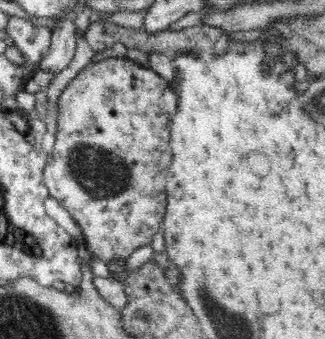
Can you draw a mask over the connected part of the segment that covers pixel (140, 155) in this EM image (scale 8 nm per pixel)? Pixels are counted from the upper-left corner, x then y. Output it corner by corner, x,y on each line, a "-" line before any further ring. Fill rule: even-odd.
109,57
98,62
90,62
63,90
59,96
59,112
57,112
57,132
52,154
49,155
44,168
44,181
49,189
49,195
73,217
77,226
81,229
84,242
88,250
97,257
98,260
109,263
110,261
129,262
133,252
137,248
145,248
147,244
152,244
155,232
159,230
163,223
166,206
166,176
172,161
172,148
170,147
170,120
172,119
174,108
176,107
177,95
170,82
163,79
161,75
152,71
151,68
142,67
126,57

